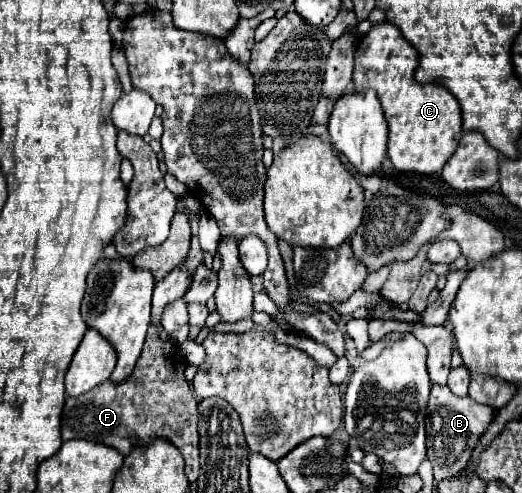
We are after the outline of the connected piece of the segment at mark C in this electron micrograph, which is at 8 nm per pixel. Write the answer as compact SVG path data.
M389 22L375 24L359 42L355 52L355 70L353 70L353 84L355 92L365 92L367 88L373 88L377 92L377 98L383 106L387 124L389 124L389 144L387 154L395 170L399 172L419 172L419 174L435 174L441 172L443 164L449 160L449 156L455 152L463 128L461 128L461 108L455 100L455 96L447 88L439 88L435 84L417 84L413 74L419 62L417 50L403 38L397 26L391 26Z

